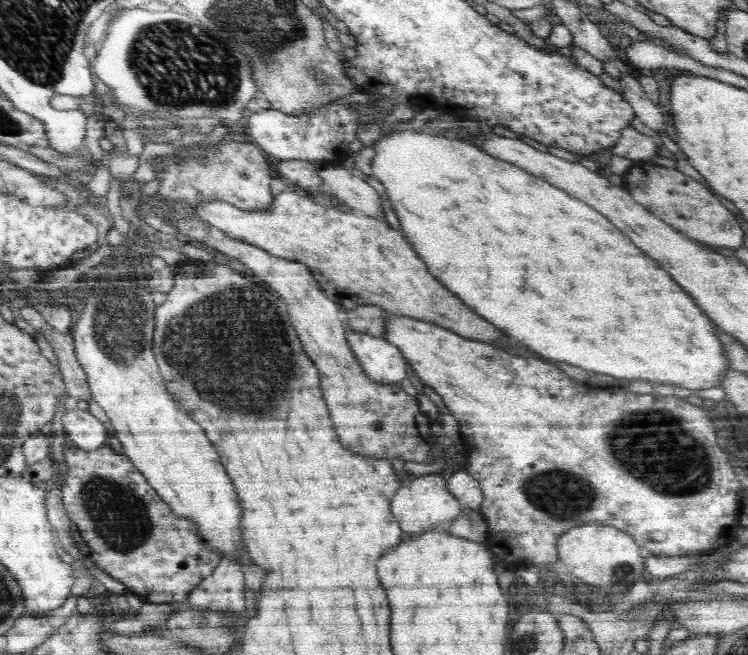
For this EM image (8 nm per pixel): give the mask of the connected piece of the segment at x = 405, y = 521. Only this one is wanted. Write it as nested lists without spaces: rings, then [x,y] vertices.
[[[434,474],[434,476],[423,475],[422,478],[414,480],[404,478],[402,486],[396,490],[392,498],[391,511],[404,534],[416,536],[425,529],[446,528],[449,523],[454,522],[454,518],[458,518],[462,506],[462,503],[448,492],[446,480],[441,475]]]

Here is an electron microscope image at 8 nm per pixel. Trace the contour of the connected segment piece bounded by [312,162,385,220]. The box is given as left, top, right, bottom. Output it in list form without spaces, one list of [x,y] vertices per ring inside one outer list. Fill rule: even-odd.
[[[312,162],[312,165],[327,184],[328,192],[337,196],[343,204],[366,216],[379,217],[380,220],[385,218],[380,195],[365,177],[328,162]]]

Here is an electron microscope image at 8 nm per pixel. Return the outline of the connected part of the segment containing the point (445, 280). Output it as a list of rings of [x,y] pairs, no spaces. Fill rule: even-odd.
[[[400,132],[400,134],[394,134],[394,136],[384,136],[380,138],[376,144],[374,144],[374,151],[376,158],[374,162],[371,162],[371,168],[374,168],[374,174],[376,178],[386,188],[387,198],[397,214],[397,218],[401,225],[401,232],[408,239],[410,245],[412,245],[412,250],[416,252],[416,255],[424,261],[424,264],[430,274],[436,277],[438,283],[442,283],[446,289],[448,289],[452,294],[456,295],[466,307],[470,307],[474,313],[480,315],[482,319],[488,320],[488,323],[494,324],[500,331],[503,331],[506,335],[512,336],[516,341],[524,344],[526,347],[530,348],[535,353],[538,353],[542,358],[549,361],[558,361],[563,363],[572,364],[574,366],[580,366],[584,370],[594,370],[596,373],[604,372],[608,376],[613,376],[614,378],[626,378],[626,380],[648,380],[648,382],[656,384],[666,384],[666,385],[676,385],[677,387],[682,387],[685,389],[700,391],[703,395],[706,393],[707,389],[721,387],[723,384],[724,374],[731,370],[729,361],[725,354],[725,349],[722,342],[719,341],[719,336],[717,336],[717,328],[713,323],[704,316],[704,312],[698,310],[698,306],[694,304],[694,299],[682,289],[682,287],[666,272],[660,265],[653,259],[650,258],[645,252],[642,252],[621,230],[618,230],[603,214],[600,214],[596,209],[592,208],[589,204],[570,196],[566,191],[546,182],[544,179],[540,179],[534,176],[524,169],[517,167],[515,164],[508,164],[504,160],[498,160],[482,150],[478,150],[476,146],[468,144],[468,142],[462,142],[462,140],[450,140],[450,138],[444,138],[444,136],[430,136],[430,134],[424,134],[424,132]]]

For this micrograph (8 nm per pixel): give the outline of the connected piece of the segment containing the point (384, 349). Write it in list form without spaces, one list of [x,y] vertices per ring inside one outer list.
[[[345,328],[346,339],[361,370],[376,384],[398,384],[406,377],[407,361],[402,352],[382,337]]]

